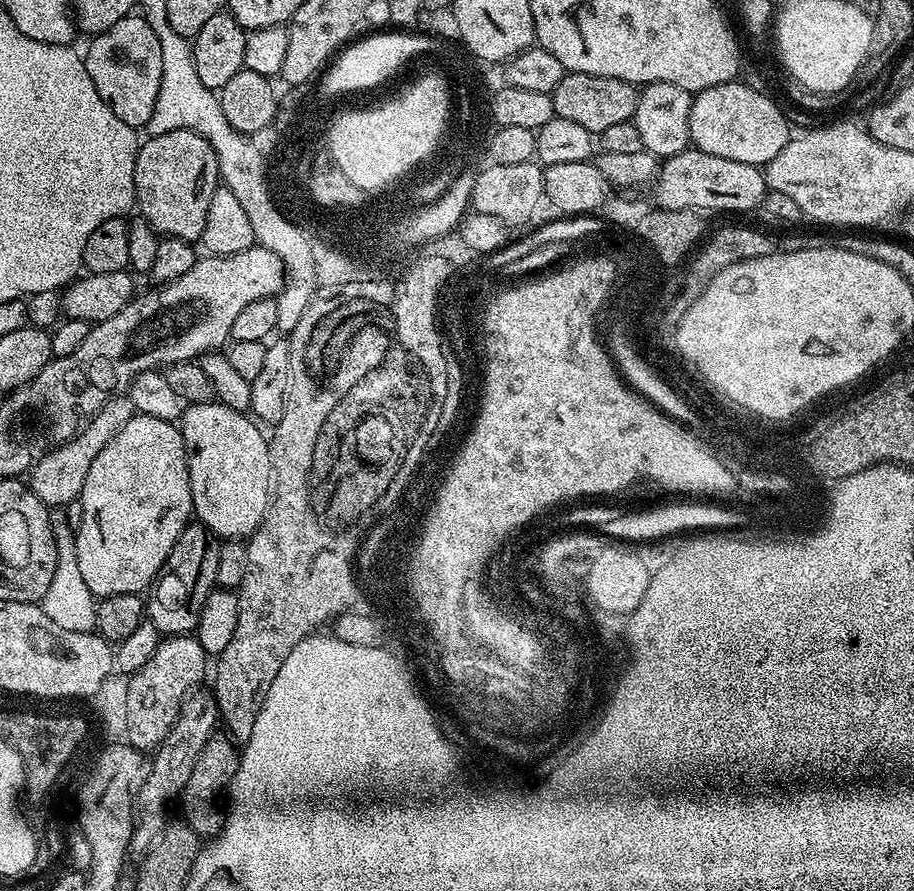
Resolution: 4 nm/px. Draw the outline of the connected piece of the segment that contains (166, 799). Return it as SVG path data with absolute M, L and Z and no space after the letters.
M193 691L184 697L178 718L159 748L155 749L148 777L140 791L141 805L153 804L156 808L164 808L175 796L177 799L183 793L186 782L190 782L190 774L194 774L194 764L198 762L198 754L202 754L202 746L206 746L208 739L217 731L220 711L215 695L211 691L200 691Z

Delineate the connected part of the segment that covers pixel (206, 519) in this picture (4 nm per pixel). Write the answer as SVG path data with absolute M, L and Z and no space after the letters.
M219 402L188 404L178 421L178 427L188 452L190 494L195 519L205 524L221 541L243 541L259 528L268 512L270 485L274 480L269 437L260 433L261 425L251 415Z

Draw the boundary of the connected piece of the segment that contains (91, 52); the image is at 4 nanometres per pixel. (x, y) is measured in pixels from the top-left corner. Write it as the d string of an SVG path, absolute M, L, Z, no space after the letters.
M133 14L114 22L110 30L97 32L91 37L88 52L83 53L84 65L90 74L90 82L94 82L94 90L102 94L102 102L126 122L126 126L140 130L150 122L150 114L154 114L154 104L158 102L158 92L162 86L162 46L158 34L144 20L143 15Z

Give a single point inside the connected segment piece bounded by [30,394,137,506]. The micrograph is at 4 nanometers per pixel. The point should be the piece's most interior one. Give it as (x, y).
(57, 478)

